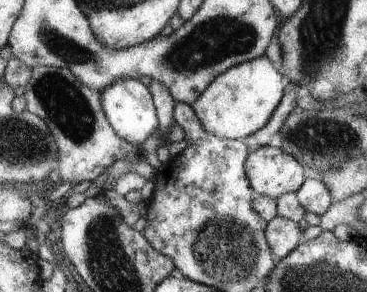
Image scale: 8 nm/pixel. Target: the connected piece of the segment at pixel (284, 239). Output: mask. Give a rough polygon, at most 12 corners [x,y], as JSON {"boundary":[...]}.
{"boundary":[[280,215],[265,233],[276,261],[304,241],[300,226]]}

